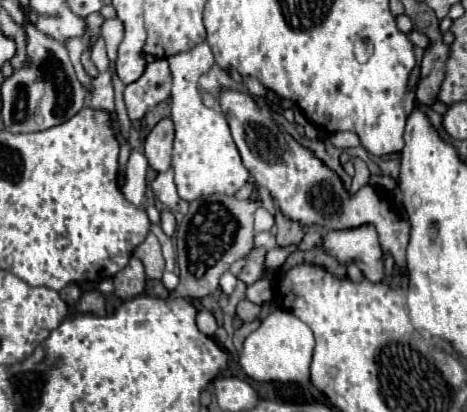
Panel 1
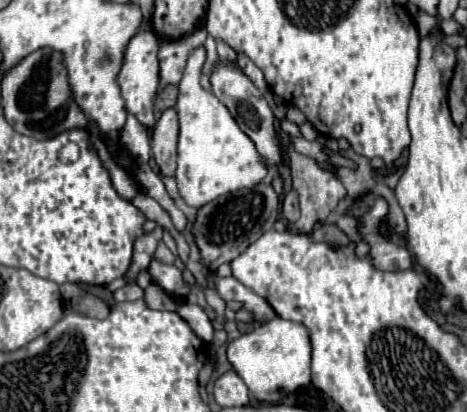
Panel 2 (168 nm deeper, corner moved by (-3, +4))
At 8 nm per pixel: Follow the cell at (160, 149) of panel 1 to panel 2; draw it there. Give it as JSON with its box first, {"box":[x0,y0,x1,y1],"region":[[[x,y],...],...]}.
{"box":[151,108,179,176],"region":[[[173,108],[165,110],[151,134],[151,152],[163,176],[173,176],[177,166],[177,134],[179,122]]]}

